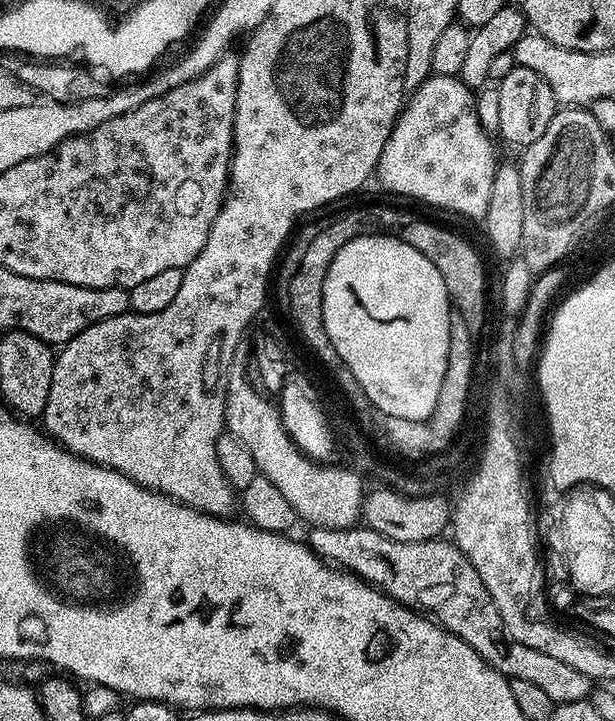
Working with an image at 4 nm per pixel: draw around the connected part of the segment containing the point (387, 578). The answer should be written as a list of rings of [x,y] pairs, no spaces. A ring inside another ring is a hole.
[[[367,526],[312,528],[309,533],[306,537],[308,547],[324,561],[379,588],[396,603],[427,614],[448,632],[462,638],[466,646],[474,649],[503,676],[534,682],[534,686],[539,686],[555,705],[591,697],[594,681],[586,678],[586,674],[549,658],[547,654],[538,654],[538,650],[530,650],[530,646],[510,642],[498,614],[498,606],[494,606],[482,578],[478,578],[478,570],[470,566],[466,554],[462,554],[451,539],[394,542],[394,538],[386,538],[386,534],[378,534]]]

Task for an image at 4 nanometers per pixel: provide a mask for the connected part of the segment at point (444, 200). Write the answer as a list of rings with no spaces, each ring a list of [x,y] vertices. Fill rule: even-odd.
[[[427,76],[407,97],[400,110],[400,117],[392,127],[390,138],[376,163],[375,175],[380,184],[396,196],[409,196],[460,216],[473,216],[476,222],[483,221],[486,206],[490,206],[490,189],[494,182],[494,170],[498,163],[493,137],[482,128],[476,113],[476,97],[459,76]]]

